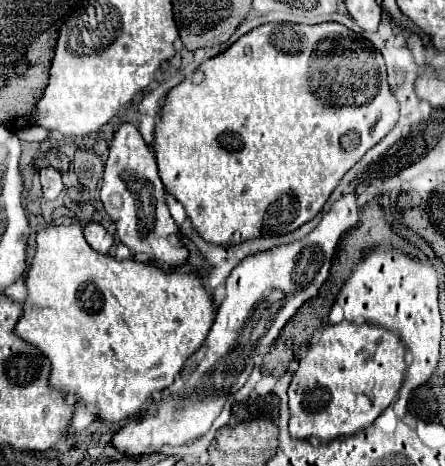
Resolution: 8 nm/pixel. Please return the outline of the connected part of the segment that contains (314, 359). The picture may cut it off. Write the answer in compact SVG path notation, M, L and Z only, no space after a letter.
M342 321L338 325L330 325L322 331L320 339L310 347L304 359L300 359L298 371L292 375L292 383L288 389L290 397L290 437L292 439L308 439L318 437L320 441L332 441L336 437L346 437L356 431L366 429L372 421L394 401L398 389L402 385L402 377L406 371L404 361L404 343L400 337L378 325L356 325L350 321Z

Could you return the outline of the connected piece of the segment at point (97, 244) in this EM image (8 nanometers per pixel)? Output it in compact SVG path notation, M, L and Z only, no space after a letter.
M94 221L86 223L86 227L84 227L84 237L86 237L86 241L90 243L90 247L96 249L98 253L108 253L110 245L114 243L114 237L112 237L100 223L94 223Z

